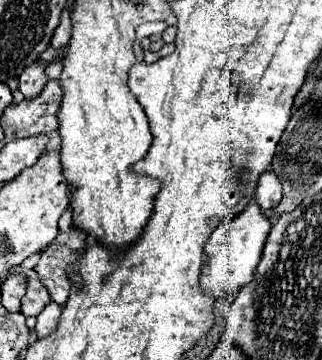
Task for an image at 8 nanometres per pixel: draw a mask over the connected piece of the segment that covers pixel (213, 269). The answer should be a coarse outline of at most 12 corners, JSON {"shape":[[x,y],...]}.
{"shape":[[256,203],[204,247],[202,291],[216,301],[254,277],[270,227]]}

